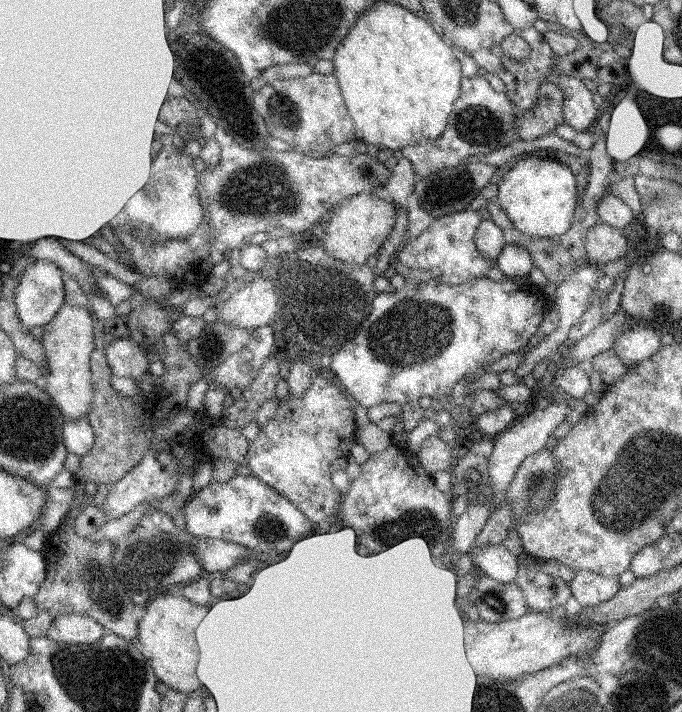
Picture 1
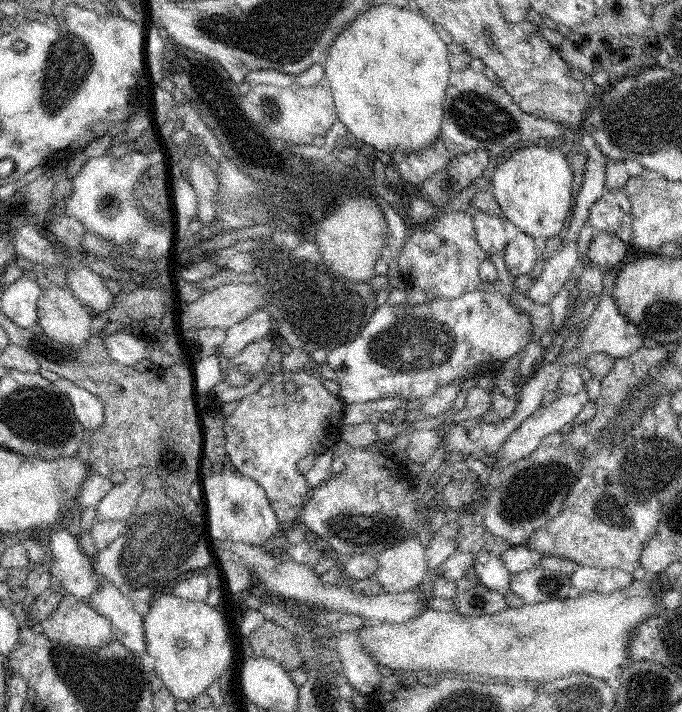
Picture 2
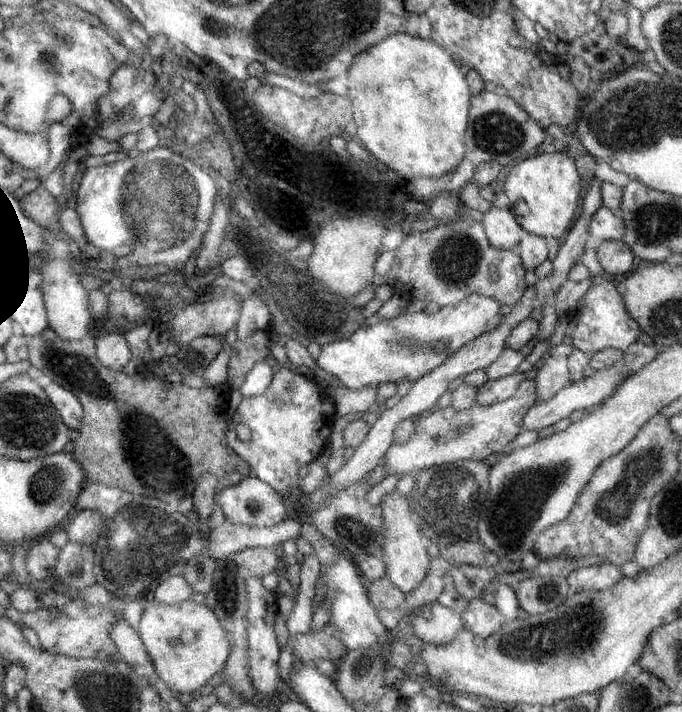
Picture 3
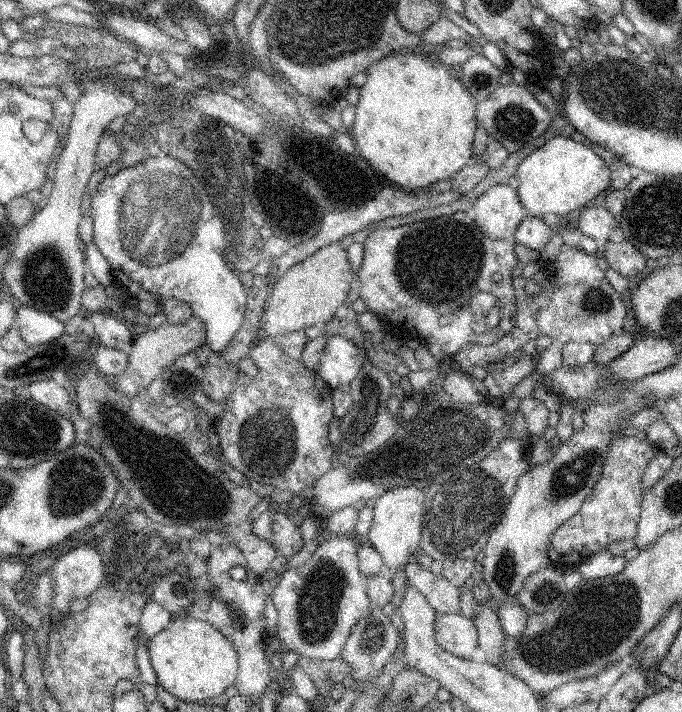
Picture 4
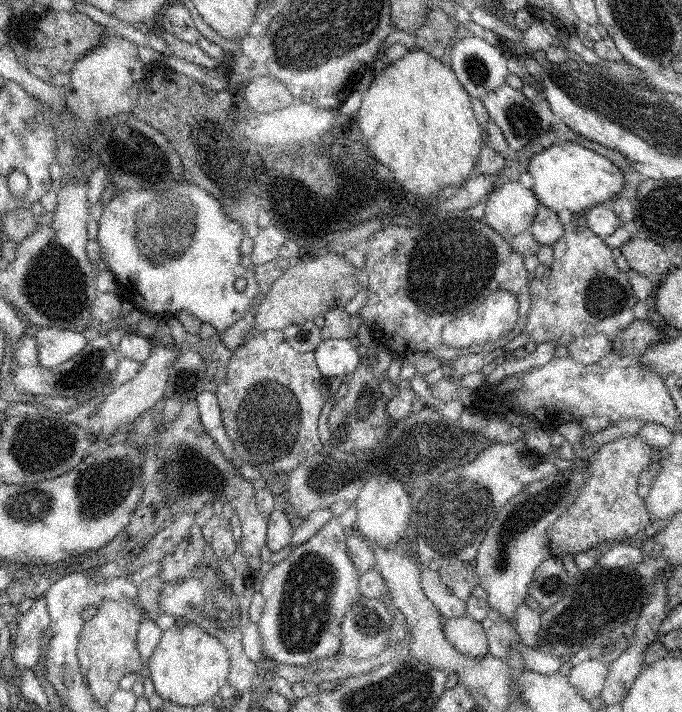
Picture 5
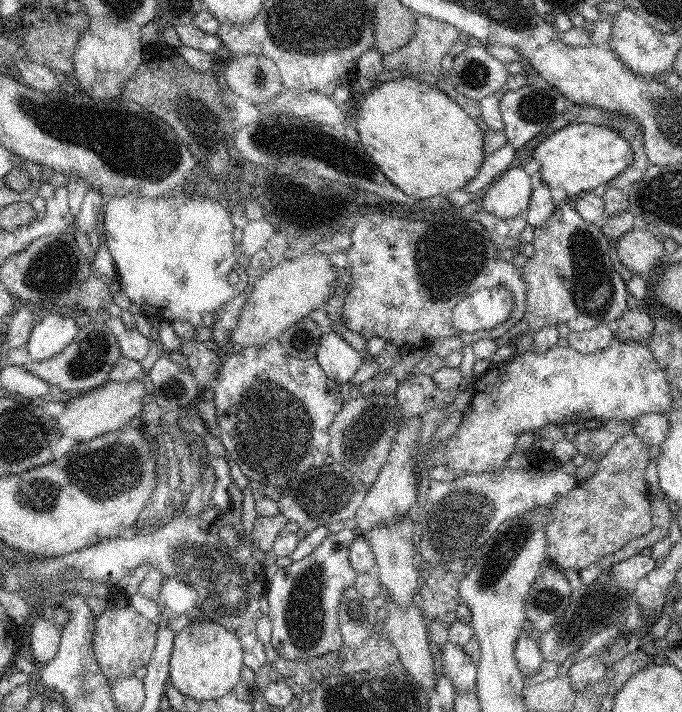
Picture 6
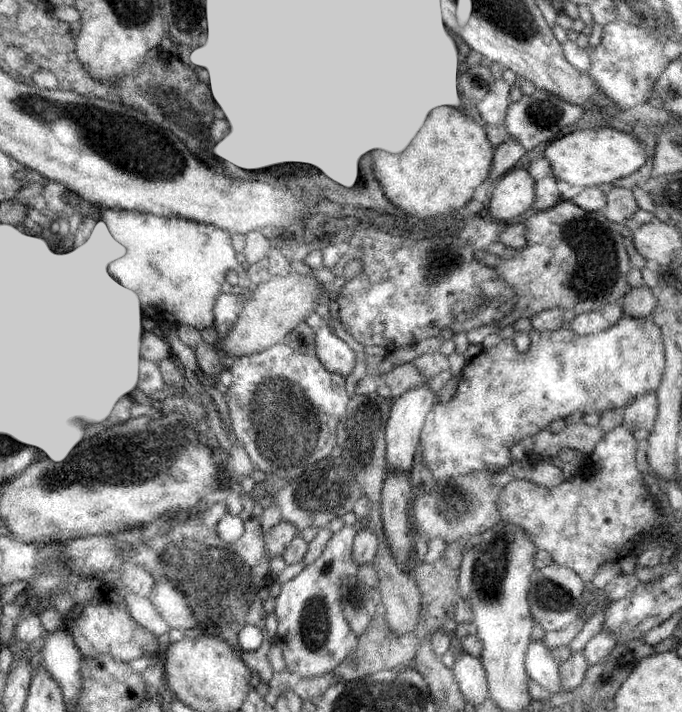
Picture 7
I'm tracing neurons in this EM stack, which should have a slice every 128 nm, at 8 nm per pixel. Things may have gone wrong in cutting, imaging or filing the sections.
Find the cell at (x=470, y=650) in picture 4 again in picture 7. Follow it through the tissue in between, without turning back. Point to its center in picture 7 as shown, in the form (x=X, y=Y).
(x=472, y=680)

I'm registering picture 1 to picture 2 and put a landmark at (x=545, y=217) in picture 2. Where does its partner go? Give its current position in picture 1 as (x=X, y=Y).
(x=548, y=216)

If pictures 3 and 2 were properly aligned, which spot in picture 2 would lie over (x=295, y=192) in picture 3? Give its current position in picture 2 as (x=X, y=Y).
(x=290, y=188)

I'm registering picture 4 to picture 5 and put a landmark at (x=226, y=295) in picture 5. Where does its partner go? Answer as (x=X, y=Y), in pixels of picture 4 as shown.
(x=219, y=298)

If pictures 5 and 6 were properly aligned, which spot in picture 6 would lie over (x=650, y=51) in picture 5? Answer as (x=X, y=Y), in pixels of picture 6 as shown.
(x=667, y=20)

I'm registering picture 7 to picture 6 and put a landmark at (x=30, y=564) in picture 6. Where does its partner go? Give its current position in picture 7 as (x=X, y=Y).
(x=17, y=553)

